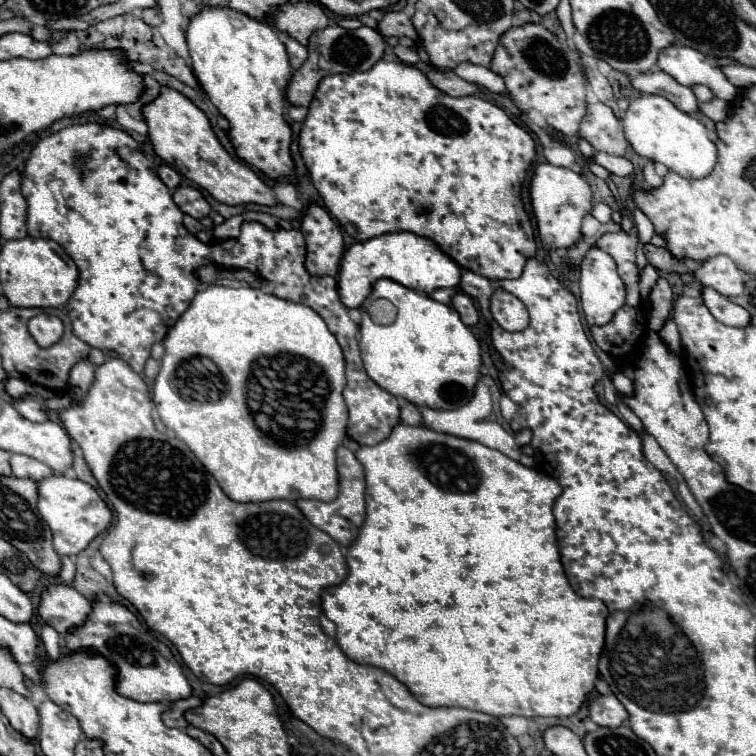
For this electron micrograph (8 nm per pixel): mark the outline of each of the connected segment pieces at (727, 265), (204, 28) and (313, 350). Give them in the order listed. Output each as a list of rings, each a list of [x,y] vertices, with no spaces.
[[[715,256],[705,264],[701,264],[701,268],[695,272],[695,280],[701,286],[713,288],[727,298],[739,296],[745,288],[743,272],[727,256]]]
[[[209,8],[189,18],[185,40],[191,68],[207,98],[229,120],[229,138],[237,156],[263,170],[269,178],[293,178],[293,160],[289,154],[291,128],[283,118],[285,86],[291,78],[291,66],[283,42],[271,26],[231,8]]]
[[[211,284],[205,290],[199,290],[175,326],[163,340],[165,356],[161,358],[161,370],[153,384],[153,402],[163,424],[175,432],[179,440],[183,440],[189,450],[197,456],[197,460],[211,472],[211,476],[219,482],[221,490],[235,502],[263,502],[273,500],[273,496],[285,496],[295,502],[299,498],[315,498],[323,502],[331,502],[337,498],[337,466],[335,466],[335,450],[345,440],[347,426],[347,406],[343,400],[345,380],[345,360],[341,346],[335,336],[329,332],[325,320],[305,304],[297,304],[291,300],[277,298],[259,288],[227,288],[219,284]]]

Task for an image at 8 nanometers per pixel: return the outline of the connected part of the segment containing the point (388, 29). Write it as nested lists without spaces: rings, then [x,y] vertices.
[[[385,12],[377,24],[377,32],[381,36],[409,36],[417,40],[417,32],[411,24],[411,18],[405,12]]]

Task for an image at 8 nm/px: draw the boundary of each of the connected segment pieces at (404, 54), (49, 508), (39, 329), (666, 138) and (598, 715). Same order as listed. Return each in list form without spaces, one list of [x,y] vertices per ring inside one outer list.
[[[401,44],[395,46],[395,54],[397,54],[397,58],[399,58],[401,62],[405,62],[405,64],[409,64],[409,66],[415,66],[415,64],[419,62],[419,56],[415,54],[415,50],[405,48],[405,46],[401,46]]]
[[[59,474],[39,482],[37,510],[53,534],[53,548],[57,550],[59,556],[79,554],[97,534],[101,534],[111,524],[111,510],[89,484]]]
[[[37,314],[29,320],[29,332],[39,346],[47,348],[63,336],[63,322],[51,314]]]
[[[647,94],[631,100],[623,126],[629,144],[639,156],[661,162],[683,178],[705,178],[717,162],[717,146],[709,138],[707,128],[697,118],[675,108],[675,104],[663,96]]]
[[[595,696],[589,702],[589,718],[597,726],[615,728],[621,726],[629,718],[629,714],[615,696]]]

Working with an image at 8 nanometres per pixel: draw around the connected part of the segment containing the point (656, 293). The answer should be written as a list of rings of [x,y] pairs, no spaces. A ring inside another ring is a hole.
[[[659,278],[655,288],[649,294],[649,300],[653,304],[653,310],[649,314],[649,328],[653,332],[659,332],[663,328],[663,324],[669,320],[669,312],[673,308],[673,292],[671,286],[665,278]]]

